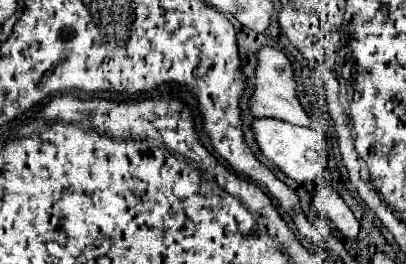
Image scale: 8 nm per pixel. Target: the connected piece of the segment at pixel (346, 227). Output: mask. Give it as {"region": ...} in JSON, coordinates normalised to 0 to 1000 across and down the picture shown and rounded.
{"region":[[[810,708],[781,716],[766,746],[766,792],[810,837],[845,898],[879,898],[884,883],[884,837],[874,830],[869,799],[855,784],[855,769]]]}

